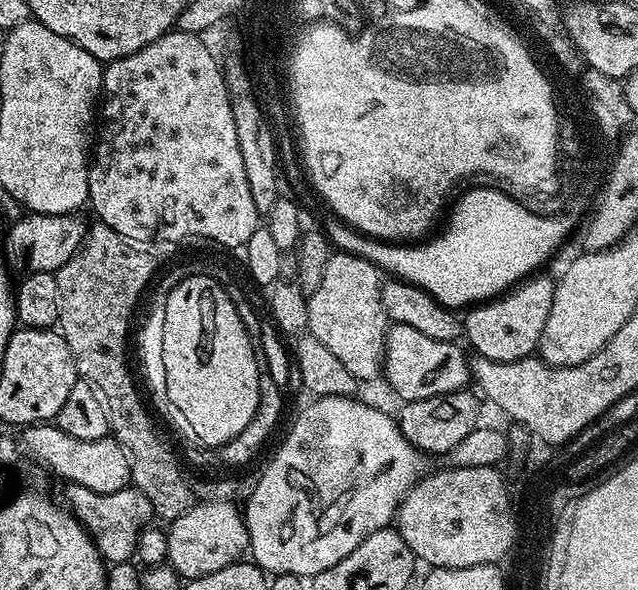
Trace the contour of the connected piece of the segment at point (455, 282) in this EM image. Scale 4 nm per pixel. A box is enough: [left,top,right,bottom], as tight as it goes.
[347,188,589,311]

